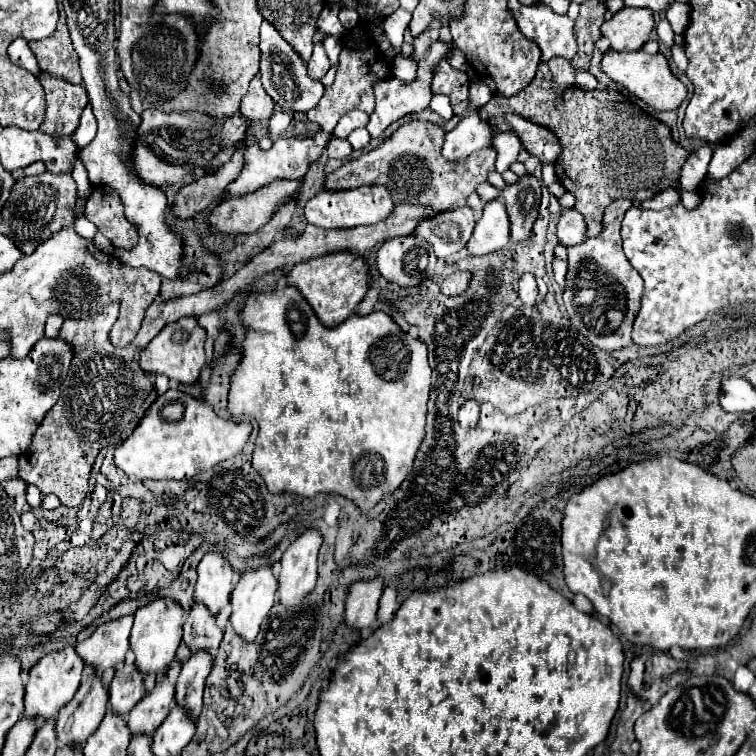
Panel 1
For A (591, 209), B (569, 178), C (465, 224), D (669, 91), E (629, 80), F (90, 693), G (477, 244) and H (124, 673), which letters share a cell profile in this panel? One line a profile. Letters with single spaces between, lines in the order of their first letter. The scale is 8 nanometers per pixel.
A B
C
D E
F
G
H

